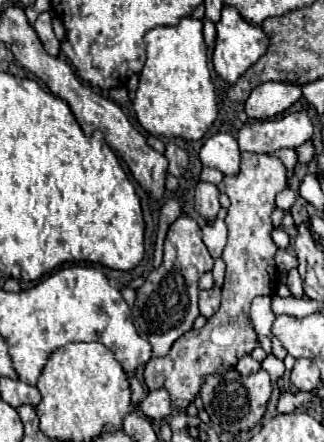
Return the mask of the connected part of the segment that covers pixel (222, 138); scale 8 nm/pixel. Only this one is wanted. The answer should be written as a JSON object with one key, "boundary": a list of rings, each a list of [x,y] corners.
{"boundary":[[[217,133],[203,143],[199,159],[203,165],[219,169],[223,175],[235,175],[239,173],[241,151],[229,133]]]}

